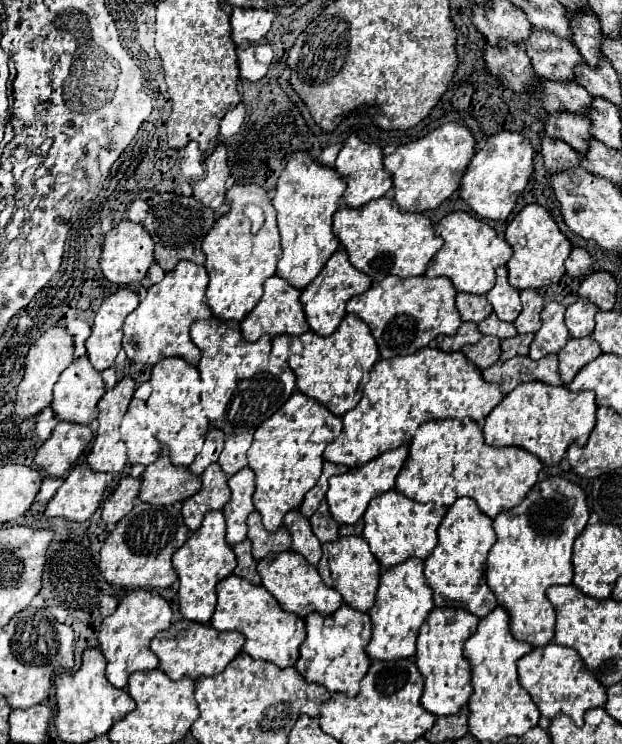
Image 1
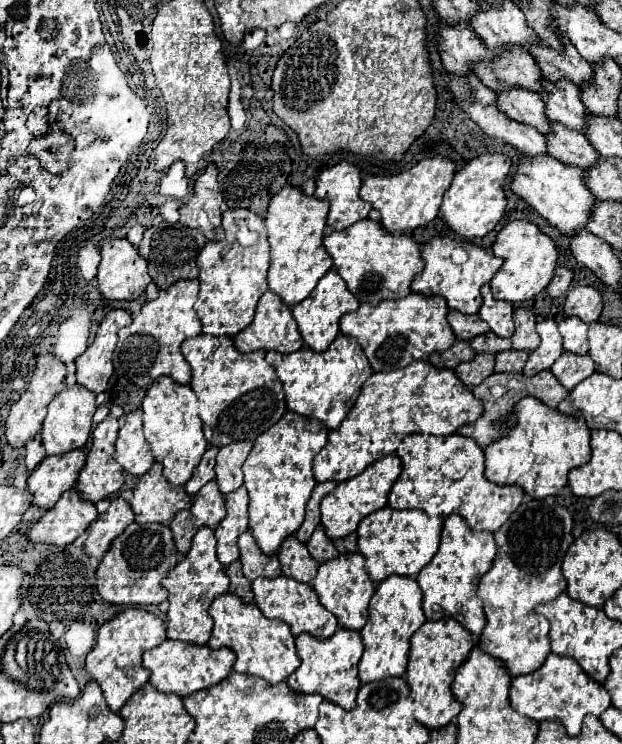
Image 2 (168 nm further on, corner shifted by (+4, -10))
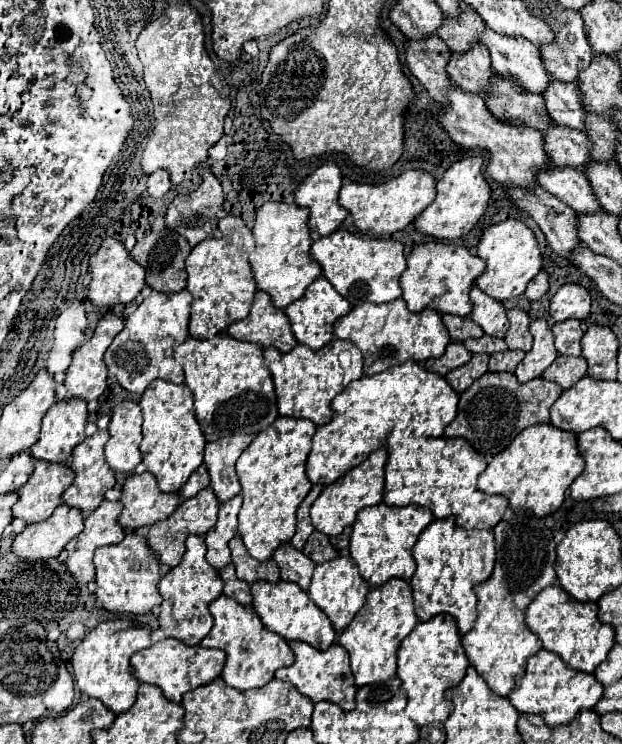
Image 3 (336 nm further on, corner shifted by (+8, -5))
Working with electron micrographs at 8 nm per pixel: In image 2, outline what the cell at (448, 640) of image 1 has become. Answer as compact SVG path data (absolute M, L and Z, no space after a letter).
M442 618L436 622L424 622L422 628L414 632L410 638L410 656L408 656L408 670L406 682L410 686L410 694L416 706L414 718L424 724L426 728L442 728L458 716L462 706L454 700L450 684L454 682L456 670L466 662L468 654L472 652L476 638L454 618Z

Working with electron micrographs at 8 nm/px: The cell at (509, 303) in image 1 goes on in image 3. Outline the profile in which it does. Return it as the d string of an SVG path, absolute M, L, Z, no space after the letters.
M472 285L470 299L474 303L474 311L470 315L472 321L478 323L486 335L502 339L508 331L508 317L504 305L498 299L480 291L476 285Z

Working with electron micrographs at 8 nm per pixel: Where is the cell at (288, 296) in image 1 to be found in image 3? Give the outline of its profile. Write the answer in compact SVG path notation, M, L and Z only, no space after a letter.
M258 291L250 309L250 315L244 321L236 321L228 327L228 333L234 339L258 343L264 347L276 347L282 353L288 353L296 347L296 339L290 327L286 313L270 301L270 295Z

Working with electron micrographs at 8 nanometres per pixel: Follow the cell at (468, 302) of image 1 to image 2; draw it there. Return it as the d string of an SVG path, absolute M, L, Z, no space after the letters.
M454 310L448 312L448 324L452 326L458 340L472 340L472 338L486 334L490 330L486 326L486 322L482 322L482 318L478 318L476 314L466 316L466 314L458 314Z

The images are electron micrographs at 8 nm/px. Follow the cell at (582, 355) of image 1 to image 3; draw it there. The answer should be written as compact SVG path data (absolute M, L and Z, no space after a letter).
M558 355L554 363L542 373L548 381L558 383L562 389L570 389L576 381L580 381L586 375L586 359L584 357L566 357Z

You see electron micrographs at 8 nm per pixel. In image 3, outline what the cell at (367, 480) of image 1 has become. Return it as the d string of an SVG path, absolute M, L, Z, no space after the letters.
M378 449L374 451L362 465L350 469L346 475L342 475L338 481L330 483L324 487L324 491L320 493L320 497L314 501L310 515L312 515L312 523L318 531L326 533L326 535L340 535L344 527L352 525L356 519L356 513L364 507L370 505L378 505L382 503L382 495L384 495L384 465L386 465L386 449Z

